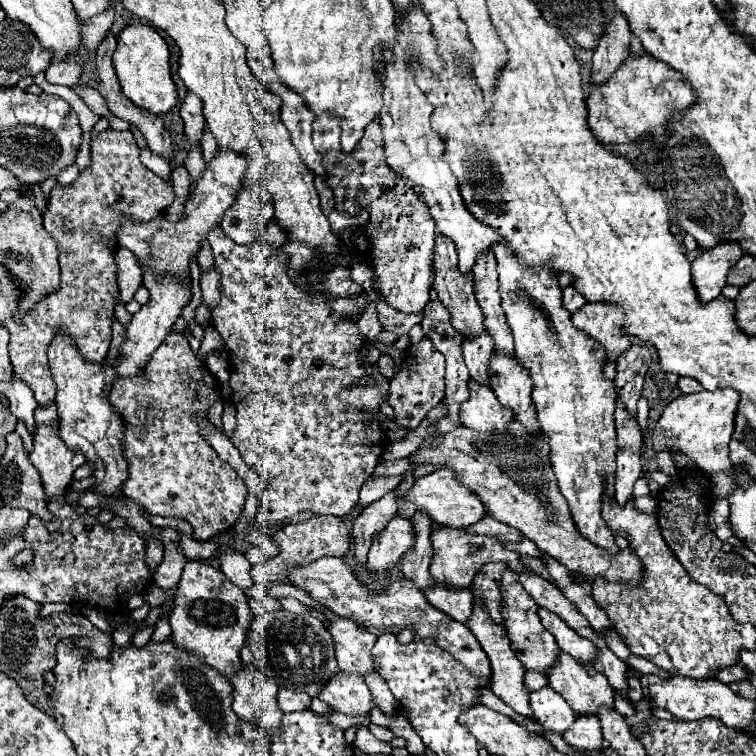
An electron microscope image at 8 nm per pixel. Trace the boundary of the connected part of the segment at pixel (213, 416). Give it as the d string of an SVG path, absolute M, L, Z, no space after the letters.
M216 400L216 402L208 408L208 420L210 420L218 430L222 430L220 418L222 418L222 400Z

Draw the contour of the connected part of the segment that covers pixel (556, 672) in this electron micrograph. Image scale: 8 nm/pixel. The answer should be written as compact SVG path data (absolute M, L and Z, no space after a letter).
M566 652L558 654L548 670L548 680L576 714L596 714L600 706L614 704L614 688L608 680L592 664L574 660Z

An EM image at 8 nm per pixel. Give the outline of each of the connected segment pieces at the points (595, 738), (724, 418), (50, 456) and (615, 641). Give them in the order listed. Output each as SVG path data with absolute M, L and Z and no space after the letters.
M576 716L574 724L562 736L576 750L602 748L602 730L598 716Z
M716 390L716 392L696 392L696 394L686 394L676 400L672 400L654 432L652 432L652 442L654 450L680 450L686 456L690 456L700 470L704 472L718 472L718 470L730 470L732 462L728 458L728 444L734 432L734 416L738 408L738 392L736 390Z
M42 424L34 430L34 450L30 452L30 460L42 476L46 498L52 498L70 486L74 470L86 462L86 456L66 448L58 436L58 424Z
M608 630L606 634L602 634L602 638L608 642L608 646L610 646L610 650L620 658L620 660L626 660L628 656L630 656L630 650L626 648L626 644L622 642L622 638L616 634L616 632L612 632L612 630Z

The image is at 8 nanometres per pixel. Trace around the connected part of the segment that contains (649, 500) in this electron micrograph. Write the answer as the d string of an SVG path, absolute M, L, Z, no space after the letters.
M650 495L636 497L633 501L638 511L646 514L653 514L655 512L657 501L655 501Z

